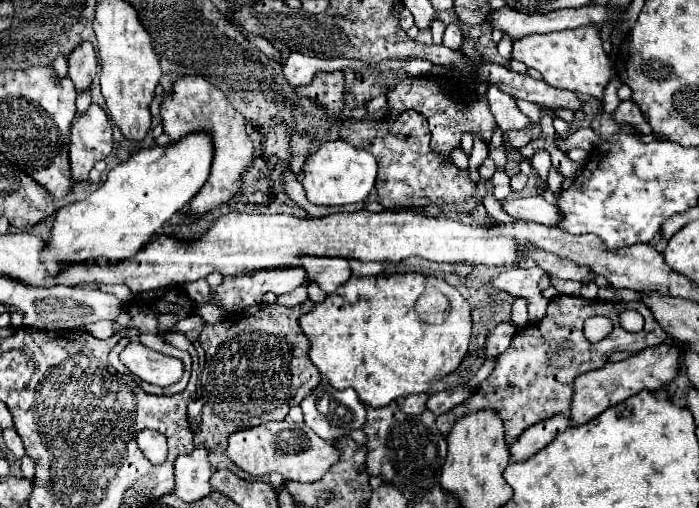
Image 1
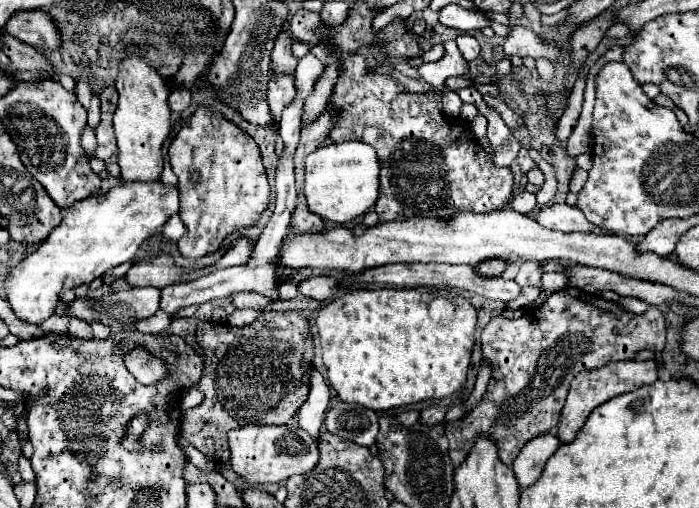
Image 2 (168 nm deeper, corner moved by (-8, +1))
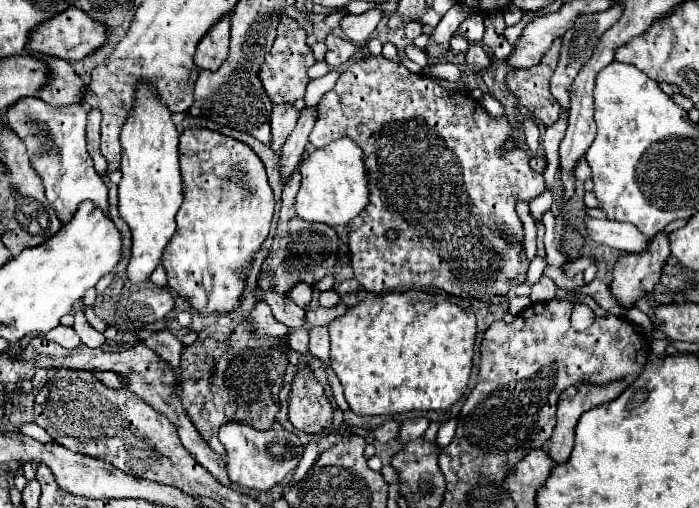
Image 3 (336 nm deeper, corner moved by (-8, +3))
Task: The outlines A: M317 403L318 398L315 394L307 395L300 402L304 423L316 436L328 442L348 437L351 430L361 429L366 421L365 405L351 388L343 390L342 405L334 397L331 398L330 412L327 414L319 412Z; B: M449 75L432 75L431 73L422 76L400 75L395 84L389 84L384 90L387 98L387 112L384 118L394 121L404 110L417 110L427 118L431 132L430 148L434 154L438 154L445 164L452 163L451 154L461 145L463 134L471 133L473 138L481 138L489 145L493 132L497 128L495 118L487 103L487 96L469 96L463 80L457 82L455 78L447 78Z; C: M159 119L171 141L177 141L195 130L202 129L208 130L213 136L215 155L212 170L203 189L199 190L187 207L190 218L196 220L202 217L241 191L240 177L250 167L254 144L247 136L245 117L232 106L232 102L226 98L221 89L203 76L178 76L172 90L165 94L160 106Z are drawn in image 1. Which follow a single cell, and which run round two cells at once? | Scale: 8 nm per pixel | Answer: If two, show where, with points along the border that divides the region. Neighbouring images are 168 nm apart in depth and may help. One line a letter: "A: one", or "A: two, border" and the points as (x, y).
A: one
B: one
C: one

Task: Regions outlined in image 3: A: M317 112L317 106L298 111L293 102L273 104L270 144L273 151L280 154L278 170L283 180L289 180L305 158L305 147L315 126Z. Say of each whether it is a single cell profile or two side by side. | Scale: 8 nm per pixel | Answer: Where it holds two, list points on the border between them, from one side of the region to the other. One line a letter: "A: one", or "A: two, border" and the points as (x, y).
A: two, border (299, 111), (291, 132), (282, 144), (280, 153)

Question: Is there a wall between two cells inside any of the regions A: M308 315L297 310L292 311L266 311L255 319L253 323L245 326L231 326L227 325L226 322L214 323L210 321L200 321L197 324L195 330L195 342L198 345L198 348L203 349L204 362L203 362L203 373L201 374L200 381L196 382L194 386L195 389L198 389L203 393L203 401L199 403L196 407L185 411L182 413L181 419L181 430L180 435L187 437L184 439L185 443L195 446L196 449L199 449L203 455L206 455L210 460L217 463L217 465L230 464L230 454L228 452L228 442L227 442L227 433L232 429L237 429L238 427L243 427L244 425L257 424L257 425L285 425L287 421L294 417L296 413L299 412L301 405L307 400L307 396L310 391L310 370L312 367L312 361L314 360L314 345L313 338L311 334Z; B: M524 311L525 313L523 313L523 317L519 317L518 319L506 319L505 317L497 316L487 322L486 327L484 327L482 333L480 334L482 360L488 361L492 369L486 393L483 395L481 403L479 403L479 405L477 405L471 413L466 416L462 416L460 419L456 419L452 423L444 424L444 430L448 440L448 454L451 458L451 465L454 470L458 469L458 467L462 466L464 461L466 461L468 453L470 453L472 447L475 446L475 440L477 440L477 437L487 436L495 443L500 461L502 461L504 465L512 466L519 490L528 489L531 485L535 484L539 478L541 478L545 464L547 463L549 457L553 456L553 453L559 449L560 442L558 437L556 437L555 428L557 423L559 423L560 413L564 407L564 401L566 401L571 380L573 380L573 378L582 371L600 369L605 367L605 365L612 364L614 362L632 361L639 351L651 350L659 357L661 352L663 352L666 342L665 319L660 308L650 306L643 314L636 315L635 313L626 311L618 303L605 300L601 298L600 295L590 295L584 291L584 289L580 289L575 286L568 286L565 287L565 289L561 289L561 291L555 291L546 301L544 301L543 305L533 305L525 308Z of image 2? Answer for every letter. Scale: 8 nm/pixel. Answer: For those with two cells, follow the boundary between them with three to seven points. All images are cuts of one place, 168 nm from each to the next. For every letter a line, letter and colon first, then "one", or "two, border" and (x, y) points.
A: one
B: two, border (554, 433), (547, 432), (531, 438), (520, 449), (512, 466)

